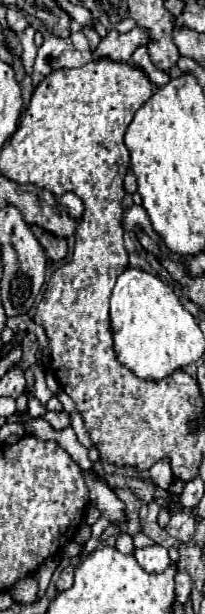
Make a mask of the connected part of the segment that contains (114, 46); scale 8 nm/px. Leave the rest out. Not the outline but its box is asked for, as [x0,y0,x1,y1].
[92,27,148,61]

